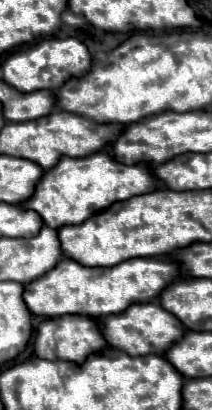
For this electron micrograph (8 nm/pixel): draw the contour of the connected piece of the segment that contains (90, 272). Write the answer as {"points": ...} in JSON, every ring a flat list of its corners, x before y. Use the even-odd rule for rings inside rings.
{"points":[[62,258,56,268,42,278,26,284,24,302,36,316,82,314,100,318,122,314,132,302,152,302,160,292,180,276,180,264,162,258,130,258,110,268,88,268,72,258]]}

